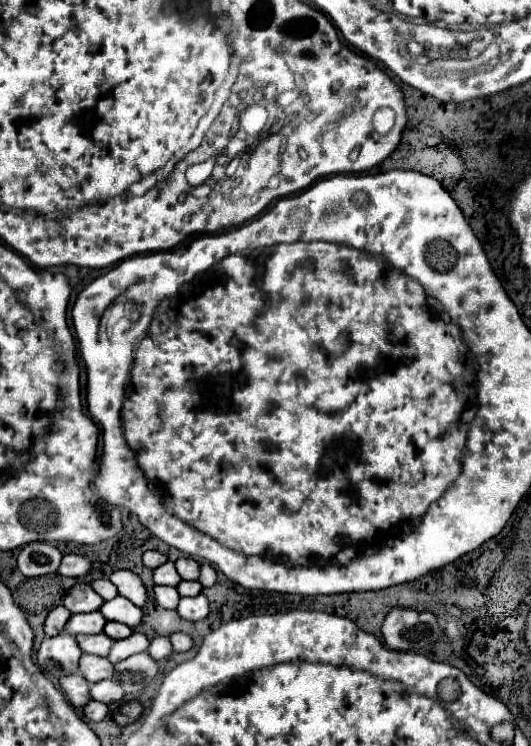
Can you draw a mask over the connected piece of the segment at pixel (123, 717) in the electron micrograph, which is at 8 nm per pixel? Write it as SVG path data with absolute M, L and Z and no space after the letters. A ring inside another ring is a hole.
M129 701L129 703L123 703L117 713L113 715L115 723L117 725L129 725L129 723L135 723L143 713L143 707L139 701Z

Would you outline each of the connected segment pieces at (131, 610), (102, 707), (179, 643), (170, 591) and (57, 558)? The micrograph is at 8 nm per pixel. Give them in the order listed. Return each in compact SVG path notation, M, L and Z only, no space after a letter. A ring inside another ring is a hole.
M113 597L111 601L105 601L105 605L101 605L99 611L107 621L119 621L129 627L137 627L143 617L143 611L125 597Z
M89 701L85 707L83 707L83 713L87 719L91 721L103 721L105 715L107 715L107 705L105 703L99 703L99 701Z
M173 633L169 639L173 643L173 651L189 651L191 645L193 645L191 637L185 635L185 633Z
M157 585L153 591L155 591L155 601L161 607L165 607L165 609L175 609L177 607L179 593L177 593L175 587L161 587L161 585Z
M29 543L17 557L19 571L25 577L41 577L55 573L61 563L61 551L49 543Z

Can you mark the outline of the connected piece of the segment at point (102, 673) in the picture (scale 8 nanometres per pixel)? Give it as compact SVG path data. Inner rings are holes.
M81 655L79 671L81 671L81 675L89 683L97 683L97 681L103 681L103 679L111 679L113 673L115 673L113 665L107 659L99 657L99 655Z

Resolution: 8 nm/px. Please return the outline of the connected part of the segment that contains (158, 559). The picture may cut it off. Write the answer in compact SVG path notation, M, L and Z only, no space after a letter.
M145 551L143 553L143 563L149 567L149 569L157 569L159 565L163 565L167 561L167 557L159 551Z

